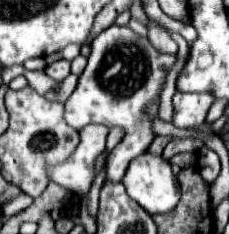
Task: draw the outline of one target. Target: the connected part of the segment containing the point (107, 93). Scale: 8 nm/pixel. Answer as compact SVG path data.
M110 26L92 42L88 66L82 72L74 94L66 102L66 122L72 128L82 128L84 122L120 122L126 130L124 140L108 154L106 180L120 182L128 170L130 160L144 154L154 140L150 118L142 112L144 106L158 98L166 72L174 66L176 56L160 54L152 48L148 38L140 38L128 26Z

